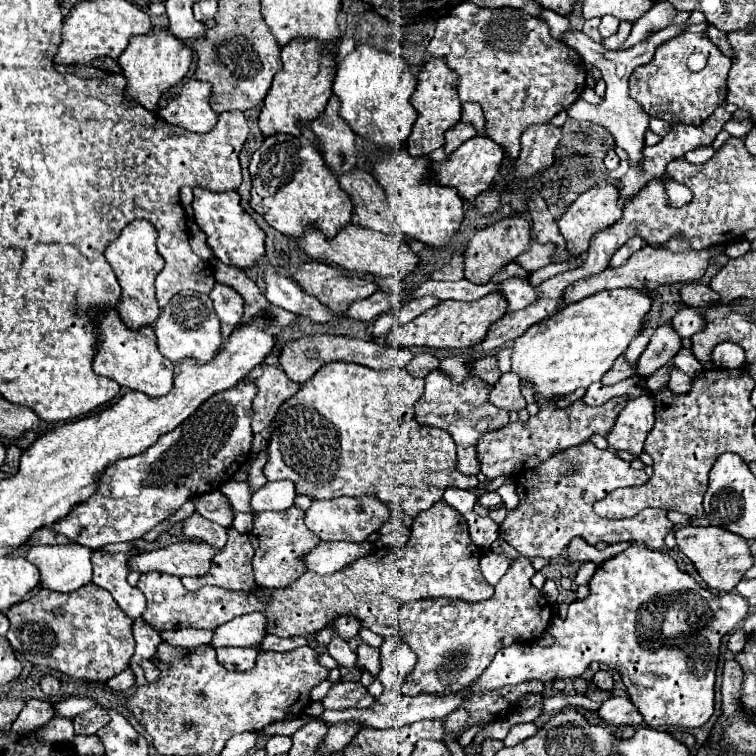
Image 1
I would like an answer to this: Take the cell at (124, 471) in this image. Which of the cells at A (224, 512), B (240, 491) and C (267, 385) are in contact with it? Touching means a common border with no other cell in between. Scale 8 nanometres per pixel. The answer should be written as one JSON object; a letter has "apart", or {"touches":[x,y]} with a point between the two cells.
{"A":{"touches":[209,491]},"B":{"touches":[225,483]},"C":{"touches":[252,406]}}

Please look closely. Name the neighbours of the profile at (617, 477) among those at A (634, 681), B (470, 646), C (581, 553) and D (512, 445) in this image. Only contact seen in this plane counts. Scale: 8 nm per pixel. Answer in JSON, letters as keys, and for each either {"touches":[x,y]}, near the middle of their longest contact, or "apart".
{"A":{"touches":[647,546]},"B":{"touches":[514,548]},"C":{"touches":[582,538]},"D":{"touches":[551,456]}}

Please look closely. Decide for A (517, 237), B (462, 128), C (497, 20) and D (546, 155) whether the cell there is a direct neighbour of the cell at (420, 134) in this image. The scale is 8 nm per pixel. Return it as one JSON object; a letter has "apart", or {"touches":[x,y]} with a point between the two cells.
{"A":"apart","B":{"touches":[446,131]},"C":{"touches":[452,70]},"D":"apart"}

